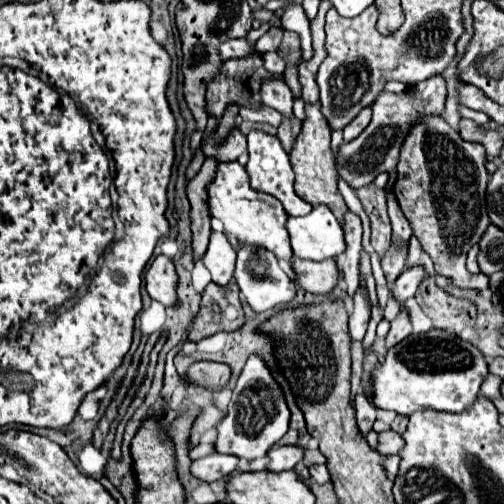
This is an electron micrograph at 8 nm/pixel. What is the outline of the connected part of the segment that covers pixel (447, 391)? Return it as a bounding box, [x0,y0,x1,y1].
[370,328,486,416]

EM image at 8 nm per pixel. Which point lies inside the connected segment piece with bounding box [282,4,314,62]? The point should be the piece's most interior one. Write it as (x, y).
(294, 19)

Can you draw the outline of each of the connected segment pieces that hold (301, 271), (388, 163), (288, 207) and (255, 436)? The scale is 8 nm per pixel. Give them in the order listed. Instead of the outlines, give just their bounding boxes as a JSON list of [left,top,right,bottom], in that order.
[[292,260,340,294],[336,74,446,190],[246,130,312,216],[214,356,290,462]]

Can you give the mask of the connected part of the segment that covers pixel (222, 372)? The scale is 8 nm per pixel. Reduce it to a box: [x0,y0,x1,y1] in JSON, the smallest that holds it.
[190,362,230,386]

